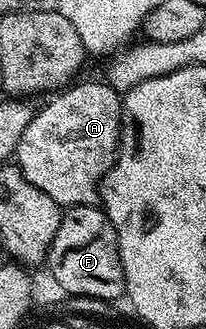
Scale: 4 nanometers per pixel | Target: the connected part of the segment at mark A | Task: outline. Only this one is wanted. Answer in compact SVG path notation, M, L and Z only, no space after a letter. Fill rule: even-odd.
M85 81L82 85L73 83L56 95L50 96L46 100L50 101L42 109L40 106L34 112L31 123L27 123L27 131L23 131L23 139L19 139L17 144L17 168L23 171L23 175L30 183L35 183L35 187L39 187L39 191L51 195L51 199L55 199L55 203L62 207L97 205L101 201L101 183L105 180L105 173L117 158L123 124L122 98L112 85L101 81Z

